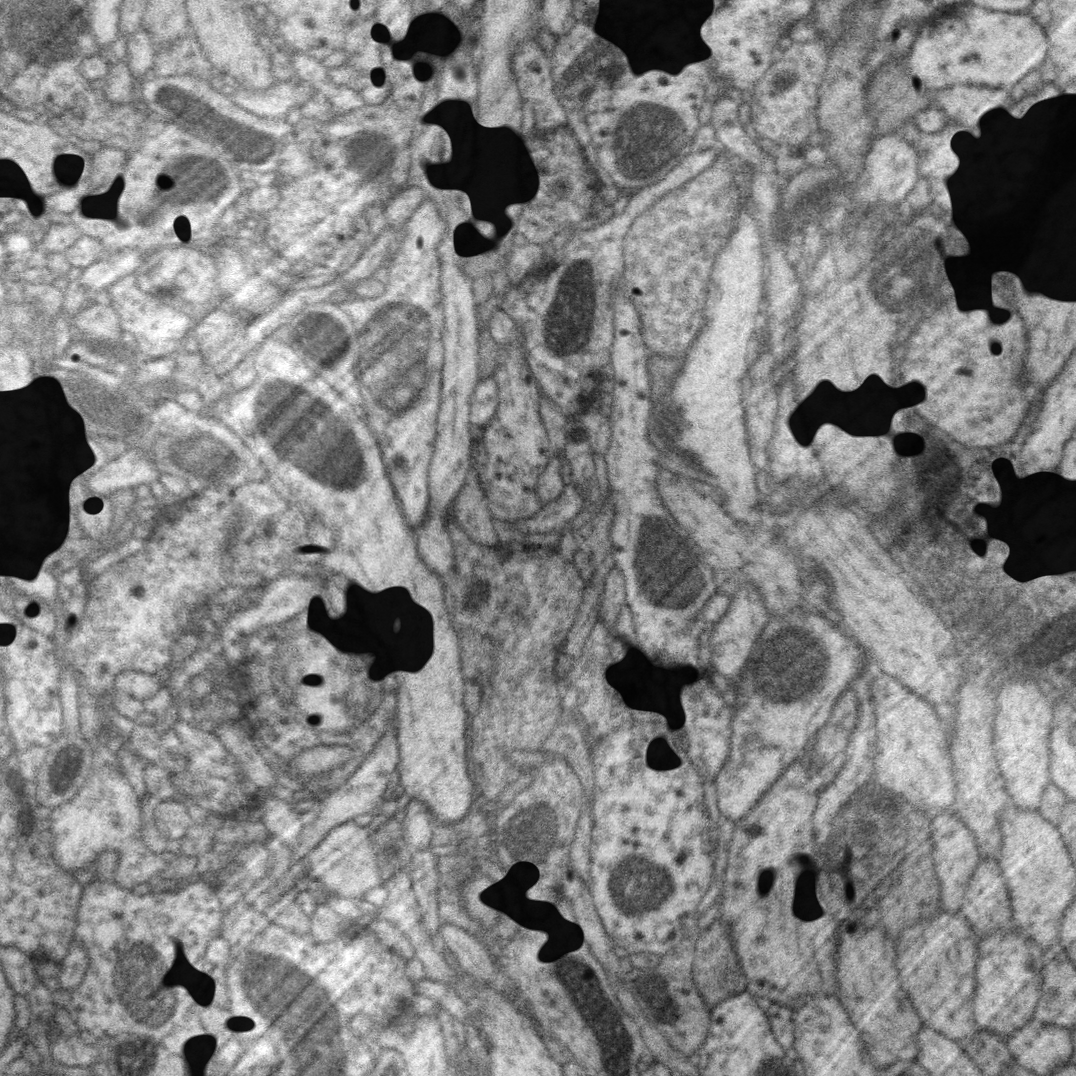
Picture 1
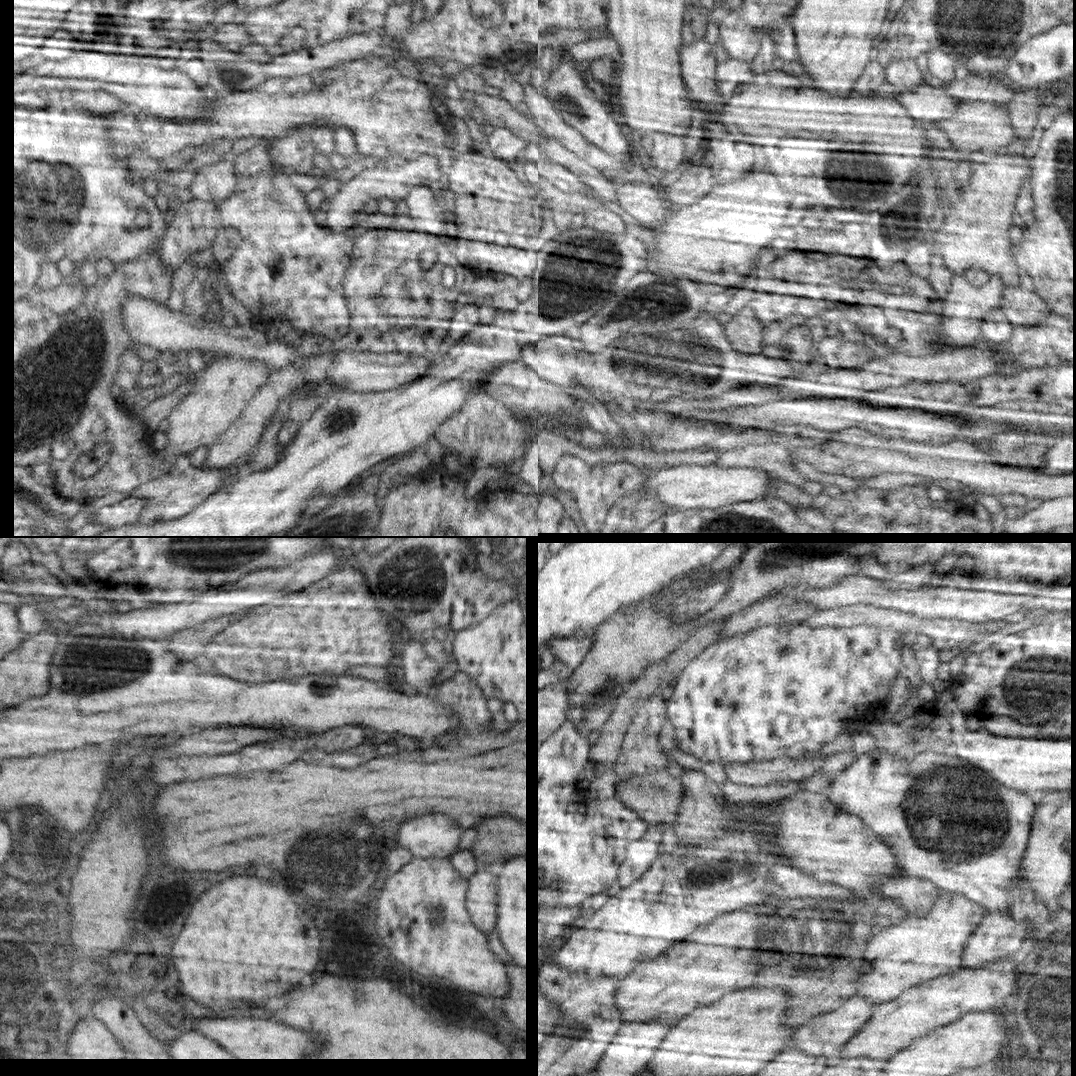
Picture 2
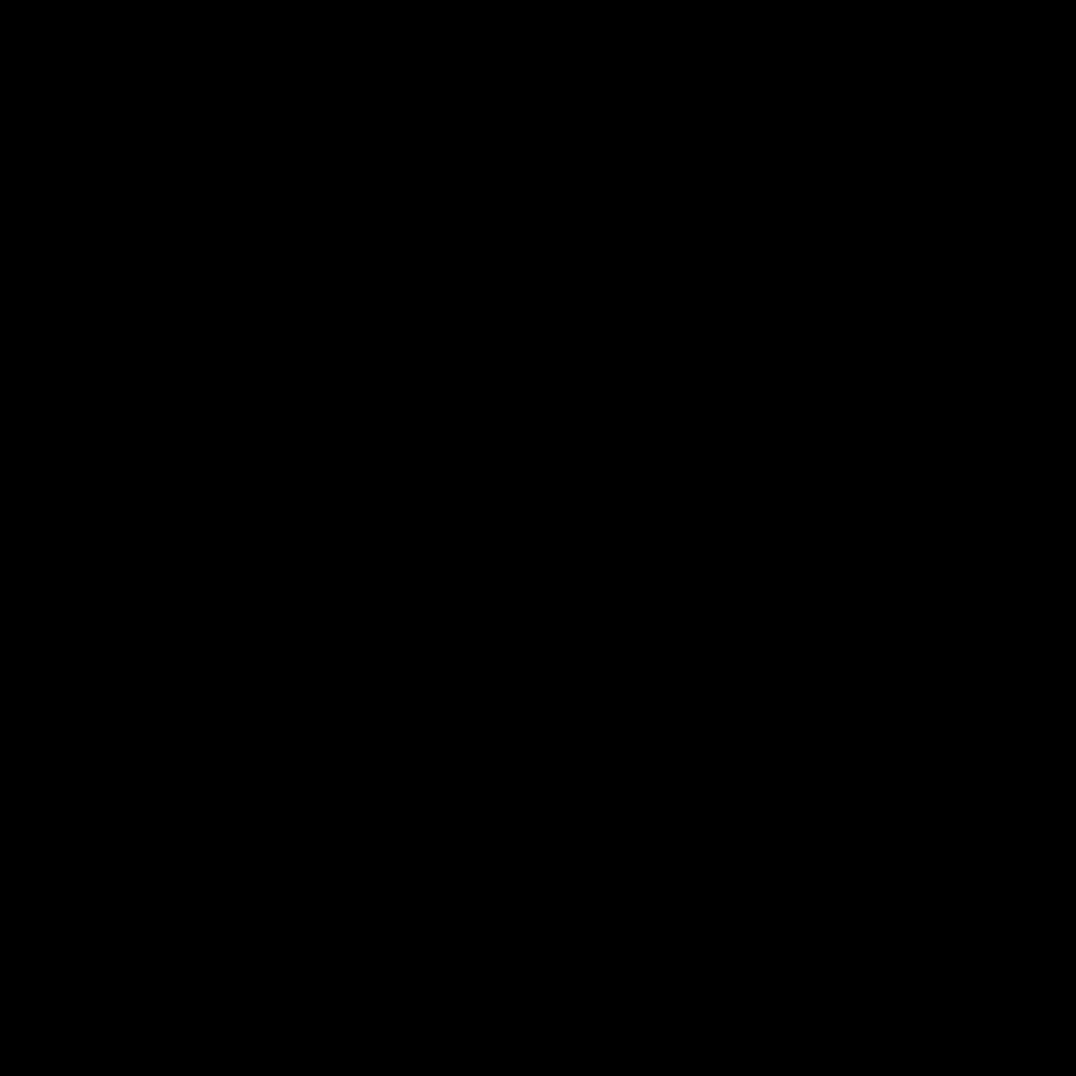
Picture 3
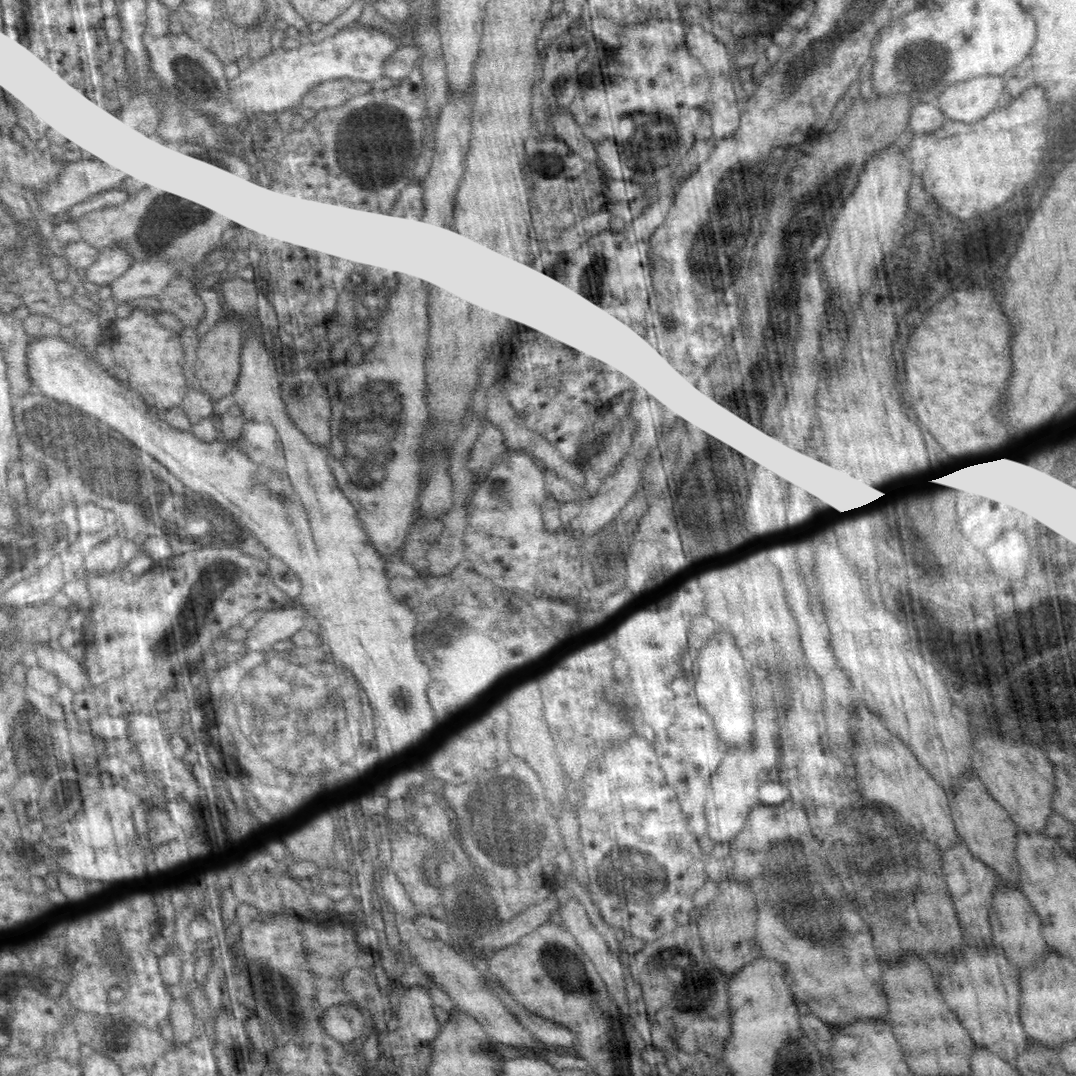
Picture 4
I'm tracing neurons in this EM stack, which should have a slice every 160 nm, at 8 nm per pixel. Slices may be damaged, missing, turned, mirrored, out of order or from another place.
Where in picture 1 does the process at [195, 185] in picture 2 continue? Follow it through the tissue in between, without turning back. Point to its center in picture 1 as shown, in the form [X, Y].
[171, 817]

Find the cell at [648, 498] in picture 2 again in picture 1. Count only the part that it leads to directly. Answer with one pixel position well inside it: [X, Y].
[553, 421]

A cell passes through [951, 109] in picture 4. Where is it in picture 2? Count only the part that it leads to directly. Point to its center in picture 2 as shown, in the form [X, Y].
[482, 898]

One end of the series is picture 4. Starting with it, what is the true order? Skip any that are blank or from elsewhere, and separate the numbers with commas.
4, 1, 2

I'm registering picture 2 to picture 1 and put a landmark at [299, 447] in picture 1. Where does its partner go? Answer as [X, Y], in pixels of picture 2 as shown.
[564, 267]

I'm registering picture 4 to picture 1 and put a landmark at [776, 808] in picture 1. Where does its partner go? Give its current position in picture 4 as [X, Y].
[769, 813]

